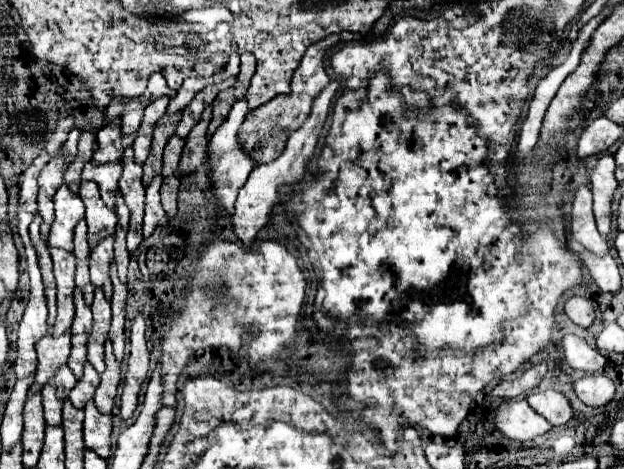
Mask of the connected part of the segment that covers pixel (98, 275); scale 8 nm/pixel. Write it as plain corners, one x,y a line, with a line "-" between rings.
108,236
104,238
96,248
92,248
92,256
90,256
90,278
92,278
92,286
94,288
100,288
108,302
112,298
112,282
110,282
110,276
108,276
108,268
110,268
110,262
114,258
114,238

